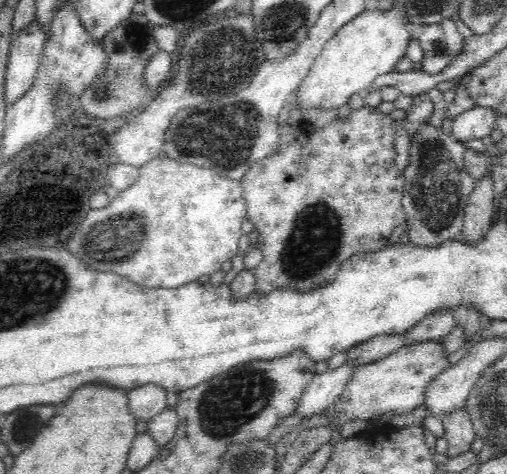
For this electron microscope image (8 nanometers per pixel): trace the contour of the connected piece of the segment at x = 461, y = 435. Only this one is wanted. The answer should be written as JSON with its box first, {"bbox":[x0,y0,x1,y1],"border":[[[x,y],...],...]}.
{"bbox":[442,410,477,458],"border":[[[460,410],[442,416],[445,428],[445,438],[448,448],[445,452],[450,458],[461,455],[472,449],[477,449],[477,438],[474,432],[474,423],[468,415],[468,411]]]}

